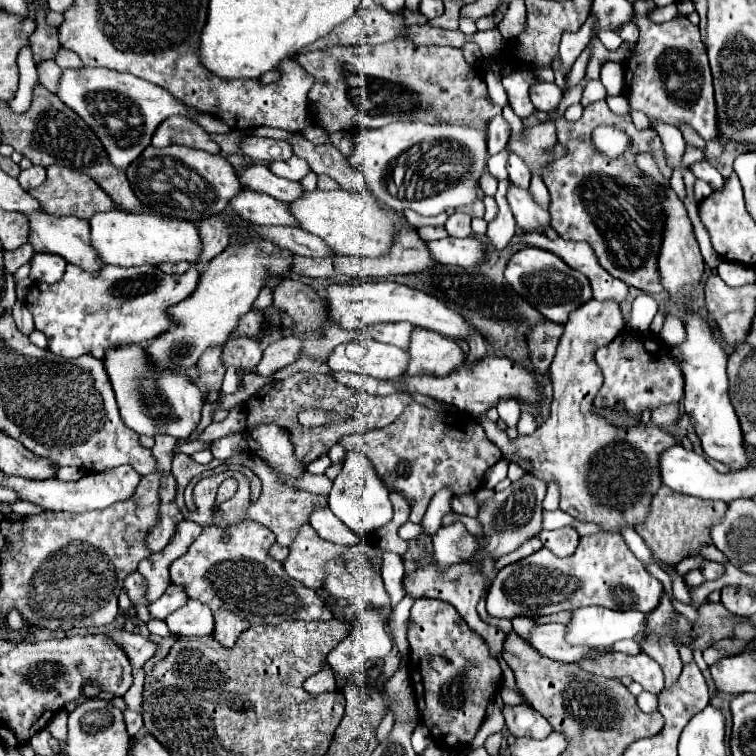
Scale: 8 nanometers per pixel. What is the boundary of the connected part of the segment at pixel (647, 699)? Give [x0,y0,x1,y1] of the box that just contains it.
[637,692,657,712]

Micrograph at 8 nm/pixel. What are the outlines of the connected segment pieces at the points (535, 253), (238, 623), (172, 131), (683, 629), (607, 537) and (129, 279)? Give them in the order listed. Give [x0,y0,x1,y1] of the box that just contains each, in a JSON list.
[[505,246,593,324],[169,520,333,648],[153,116,221,154],[673,604,755,650],[487,532,661,620],[31,266,201,358]]

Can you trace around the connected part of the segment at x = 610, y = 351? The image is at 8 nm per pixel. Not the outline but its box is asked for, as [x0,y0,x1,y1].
[595,334,683,414]

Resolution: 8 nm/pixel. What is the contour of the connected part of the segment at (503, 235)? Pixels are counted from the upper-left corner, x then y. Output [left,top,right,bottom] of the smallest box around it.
[487,178,515,250]

